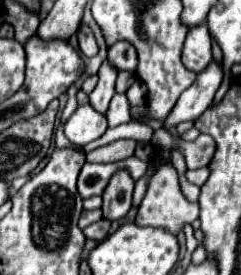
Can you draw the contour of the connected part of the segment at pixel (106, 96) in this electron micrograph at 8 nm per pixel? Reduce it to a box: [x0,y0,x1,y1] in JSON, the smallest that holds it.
[89,61,117,113]

